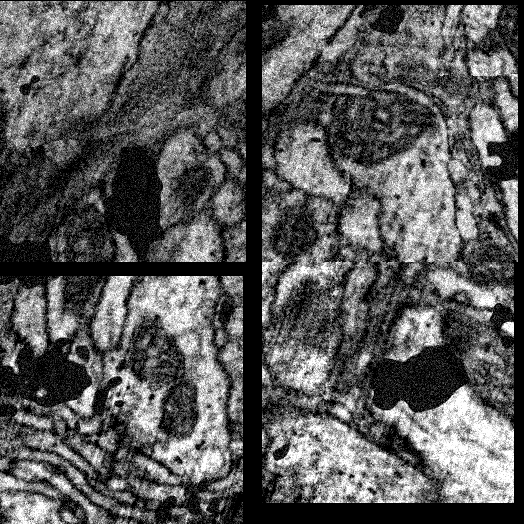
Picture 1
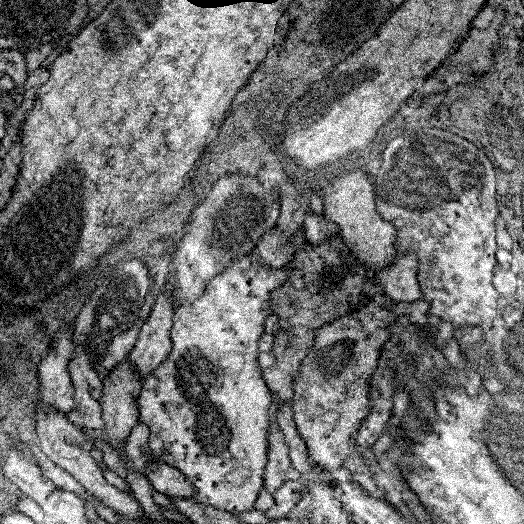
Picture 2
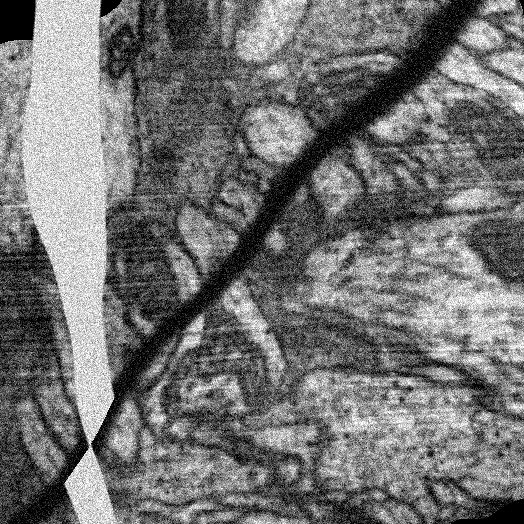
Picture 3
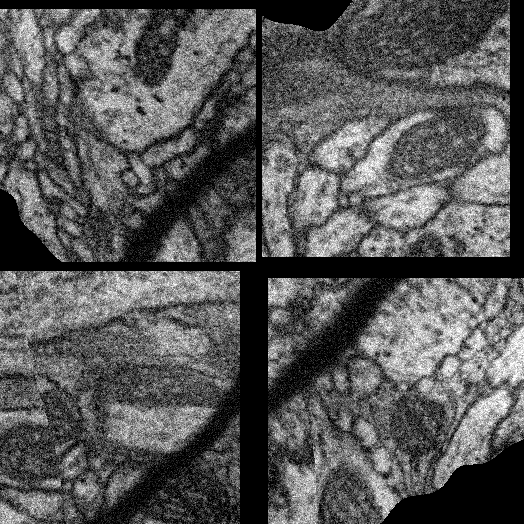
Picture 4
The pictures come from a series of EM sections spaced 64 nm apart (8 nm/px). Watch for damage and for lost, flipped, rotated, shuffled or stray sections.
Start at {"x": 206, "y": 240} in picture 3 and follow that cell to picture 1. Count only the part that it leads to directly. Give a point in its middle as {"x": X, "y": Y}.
{"x": 185, "y": 177}

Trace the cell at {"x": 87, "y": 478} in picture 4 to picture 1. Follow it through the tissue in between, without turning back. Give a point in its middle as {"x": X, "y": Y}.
{"x": 273, "y": 183}

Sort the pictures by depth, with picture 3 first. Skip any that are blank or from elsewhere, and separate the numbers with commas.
3, 1, 2, 4

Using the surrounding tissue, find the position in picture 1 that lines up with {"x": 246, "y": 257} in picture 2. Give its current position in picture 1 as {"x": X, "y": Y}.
{"x": 196, "y": 226}

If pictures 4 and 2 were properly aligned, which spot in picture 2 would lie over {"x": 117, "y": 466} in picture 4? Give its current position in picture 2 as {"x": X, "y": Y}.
{"x": 322, "y": 202}

